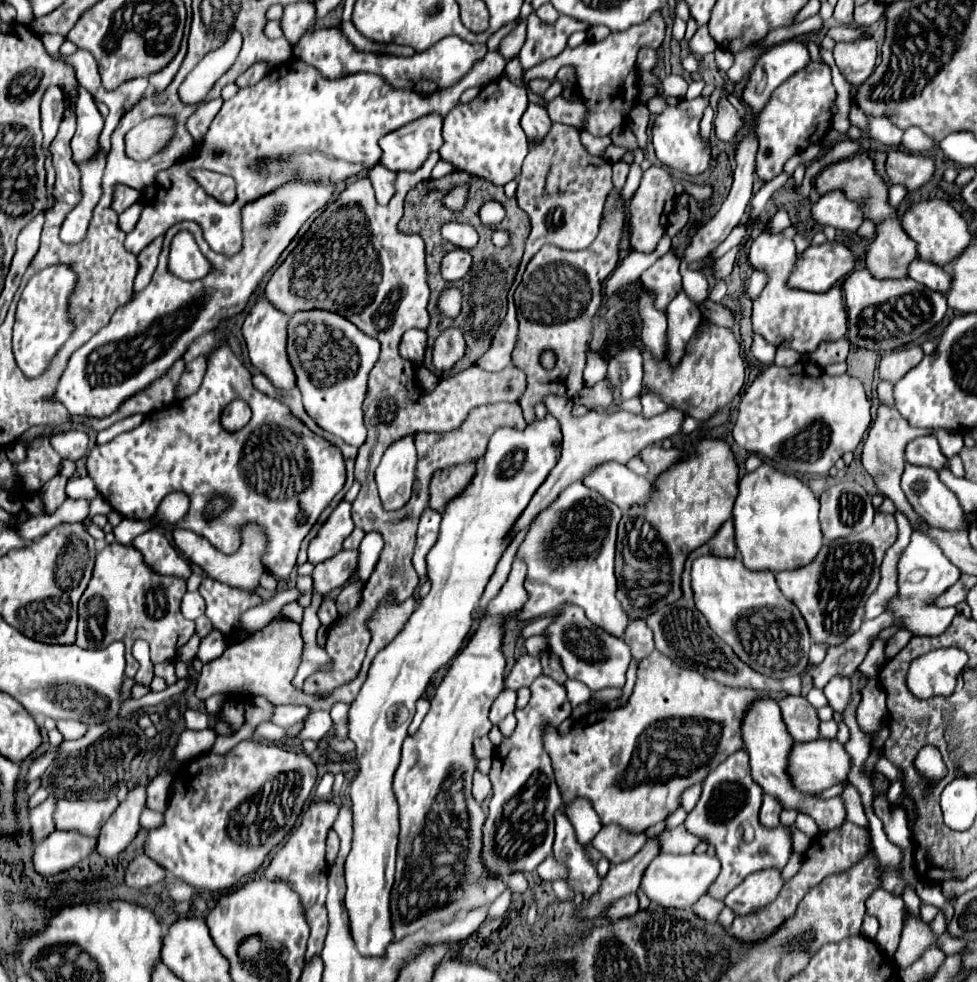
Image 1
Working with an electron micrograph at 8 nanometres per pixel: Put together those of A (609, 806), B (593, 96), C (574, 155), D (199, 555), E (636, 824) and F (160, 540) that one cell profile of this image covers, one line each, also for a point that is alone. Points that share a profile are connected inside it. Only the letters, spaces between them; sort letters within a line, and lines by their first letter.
A E
B
C
D
F

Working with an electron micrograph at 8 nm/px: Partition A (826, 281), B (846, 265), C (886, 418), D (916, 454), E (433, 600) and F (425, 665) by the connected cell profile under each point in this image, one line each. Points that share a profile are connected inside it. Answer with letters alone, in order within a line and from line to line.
A B
C
D
E F

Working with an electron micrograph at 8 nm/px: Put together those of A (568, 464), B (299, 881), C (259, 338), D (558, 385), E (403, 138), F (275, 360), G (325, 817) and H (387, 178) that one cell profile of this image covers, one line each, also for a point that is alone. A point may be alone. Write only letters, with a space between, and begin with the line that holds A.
A
B G
C F
D
E
H

